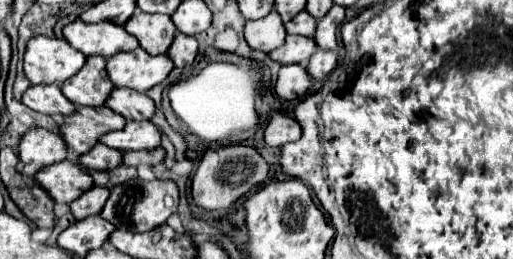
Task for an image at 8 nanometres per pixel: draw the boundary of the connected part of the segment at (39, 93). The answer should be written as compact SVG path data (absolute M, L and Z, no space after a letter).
M38 84L28 86L28 90L22 94L22 104L26 104L34 112L42 114L70 114L74 112L74 104L62 96L60 88L56 84Z

